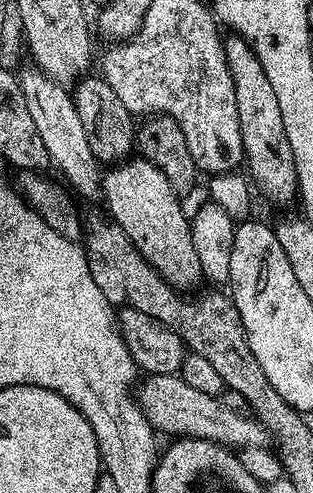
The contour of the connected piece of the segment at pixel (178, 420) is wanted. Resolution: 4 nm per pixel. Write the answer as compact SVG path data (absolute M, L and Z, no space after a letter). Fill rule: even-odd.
M176 373L171 375L151 375L144 378L137 387L139 407L145 417L155 428L156 432L163 431L167 437L188 437L191 439L213 439L216 443L232 449L247 447L267 447L269 436L260 425L258 419L250 414L242 415L231 407L226 407L216 396L201 393L197 389L185 385L183 376Z

